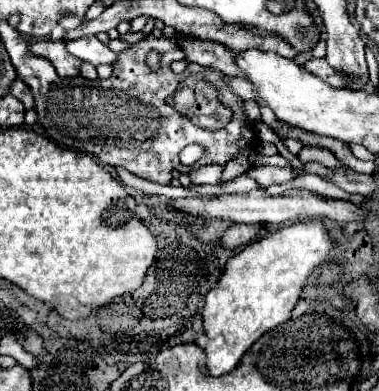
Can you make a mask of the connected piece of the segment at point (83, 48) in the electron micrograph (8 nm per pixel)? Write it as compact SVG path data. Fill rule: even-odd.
M83 36L83 38L77 38L73 42L67 42L67 50L73 56L77 56L85 62L91 62L95 66L117 62L117 54L107 44L99 42L97 36Z

